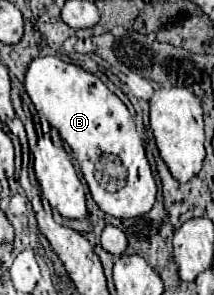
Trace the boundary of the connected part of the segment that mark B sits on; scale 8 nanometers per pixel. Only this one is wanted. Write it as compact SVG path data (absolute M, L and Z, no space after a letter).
M39 57L33 59L27 69L25 91L37 113L43 113L49 125L55 127L61 139L73 149L91 197L103 213L123 219L141 217L151 211L157 185L145 157L143 141L135 131L135 119L99 77L59 57Z

